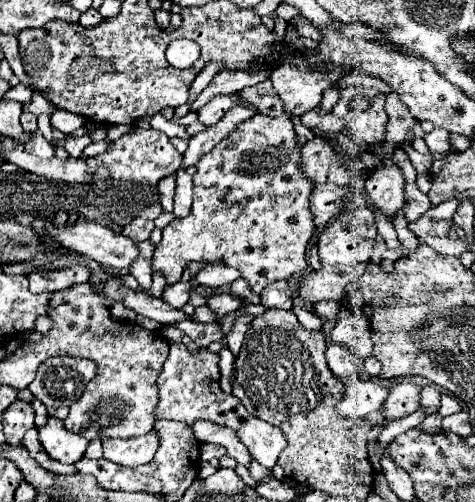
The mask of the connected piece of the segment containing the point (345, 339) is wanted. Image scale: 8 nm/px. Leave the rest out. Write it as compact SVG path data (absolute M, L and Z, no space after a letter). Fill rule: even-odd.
M342 306L336 326L332 330L332 342L346 344L362 358L372 354L372 340L368 332L368 320L350 306Z

